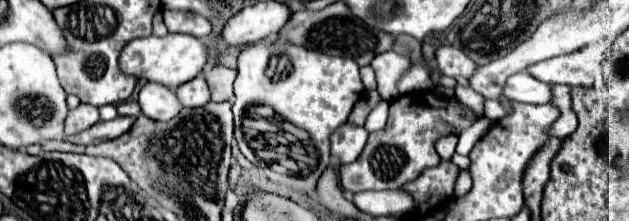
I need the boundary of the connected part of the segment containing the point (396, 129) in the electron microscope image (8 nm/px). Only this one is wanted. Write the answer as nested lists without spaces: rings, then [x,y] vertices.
[[[434,91],[430,93],[416,93],[416,95],[402,95],[396,101],[390,103],[390,115],[388,115],[388,123],[384,129],[370,133],[368,143],[362,151],[362,155],[348,165],[340,167],[340,183],[344,189],[348,191],[368,191],[368,189],[400,189],[402,185],[414,181],[416,177],[420,177],[420,173],[424,169],[436,167],[440,163],[440,157],[434,149],[436,141],[444,135],[460,135],[464,129],[472,127],[474,119],[478,121],[478,117],[474,117],[474,113],[458,99],[458,97],[442,97]]]

